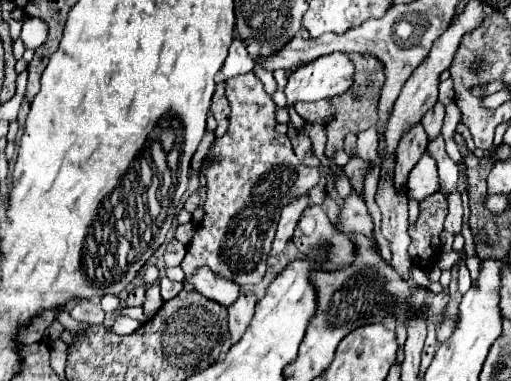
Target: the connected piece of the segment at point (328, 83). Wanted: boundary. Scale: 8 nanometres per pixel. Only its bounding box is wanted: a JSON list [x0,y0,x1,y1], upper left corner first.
[286,52,354,102]

